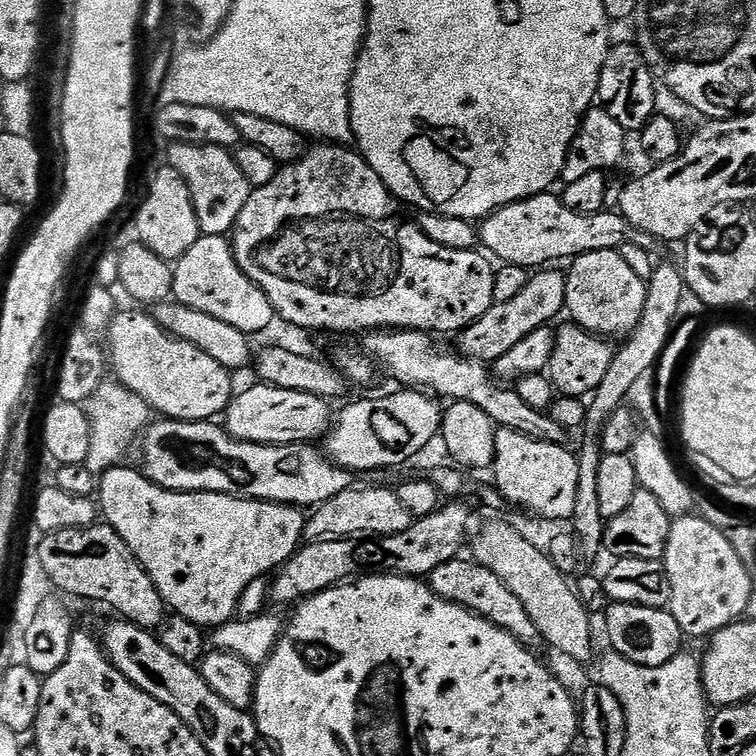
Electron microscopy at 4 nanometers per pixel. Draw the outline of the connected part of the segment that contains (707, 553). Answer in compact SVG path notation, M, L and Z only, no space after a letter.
M696 515L675 517L670 526L670 534L666 538L663 561L666 574L670 578L670 602L667 611L672 613L674 622L678 622L685 637L711 638L726 626L737 623L747 613L754 582L746 566L742 566L742 558L738 558L738 550L734 550L727 531Z

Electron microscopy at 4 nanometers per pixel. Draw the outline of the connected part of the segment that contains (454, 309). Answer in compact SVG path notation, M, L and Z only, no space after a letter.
M320 142L317 148L309 147L299 160L293 164L283 165L277 171L270 182L261 188L253 188L246 206L242 206L242 214L238 214L238 222L230 233L232 252L236 255L236 261L240 269L255 282L266 294L266 298L272 304L277 317L296 328L317 328L320 332L360 332L367 334L373 330L411 330L413 332L459 333L477 320L486 310L493 305L494 278L496 272L492 268L493 261L487 255L479 256L479 251L450 250L446 246L438 246L429 236L420 229L419 223L408 220L400 220L396 213L398 201L389 192L388 187L374 174L374 170L359 151L348 146L341 146L335 142Z

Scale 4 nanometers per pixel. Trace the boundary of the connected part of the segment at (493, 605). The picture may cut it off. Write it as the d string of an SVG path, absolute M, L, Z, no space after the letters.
M457 558L450 562L442 562L438 570L428 575L426 583L434 590L434 594L438 594L444 600L460 604L472 612L477 612L494 626L507 630L518 642L529 646L539 645L541 638L538 626L534 626L530 614L526 614L526 606L522 606L518 594L514 594L514 590L510 590L510 586L506 586L506 582L498 578L498 574L486 570L482 565L477 564L475 559L464 559Z

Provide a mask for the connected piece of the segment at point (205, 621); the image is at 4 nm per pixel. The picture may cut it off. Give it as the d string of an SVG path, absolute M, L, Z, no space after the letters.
M117 466L106 470L98 480L98 508L102 513L103 519L109 528L119 534L122 542L126 542L126 546L136 556L136 561L148 572L148 577L154 582L154 586L159 590L160 597L164 599L165 605L175 615L184 616L190 622L203 626L208 630L215 630L220 625L225 624L227 620L236 616L236 607L242 598L242 590L246 590L246 586L250 586L250 582L267 577L269 574L275 573L285 562L296 553L296 549L301 547L302 541L305 539L304 525L306 516L301 509L290 504L269 504L266 500L245 500L243 496L227 496L226 494L218 494L217 492L171 492L165 488L159 488L157 484L153 484L143 471L136 472L129 466Z

